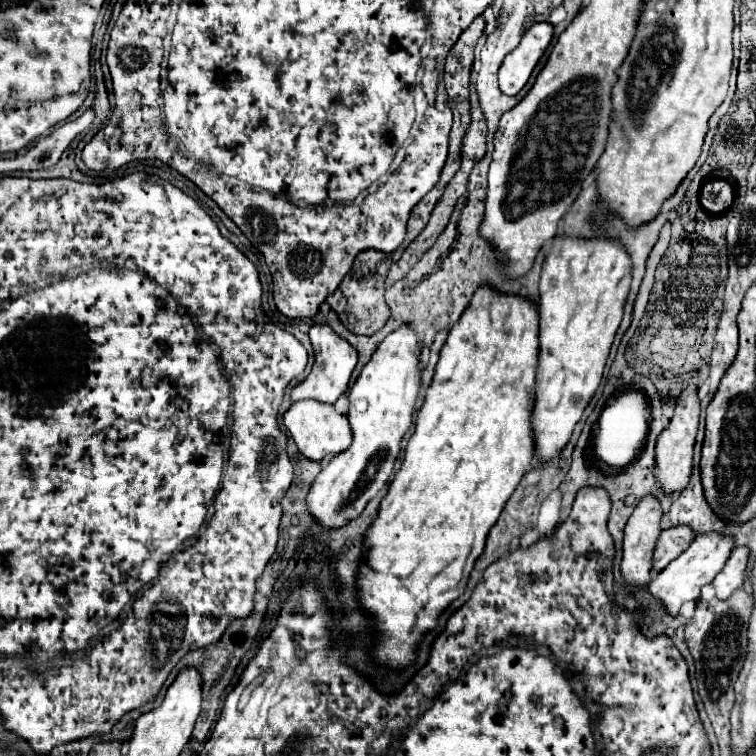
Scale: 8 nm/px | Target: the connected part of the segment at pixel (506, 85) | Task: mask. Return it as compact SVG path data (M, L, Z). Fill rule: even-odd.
M548 21L536 23L524 33L520 45L514 51L510 51L510 55L506 55L498 71L498 83L502 93L516 95L528 83L536 63L540 61L540 57L552 41L552 33L554 27Z

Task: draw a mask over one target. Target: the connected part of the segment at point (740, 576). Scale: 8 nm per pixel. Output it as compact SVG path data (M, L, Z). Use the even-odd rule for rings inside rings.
M736 547L732 551L728 563L724 565L724 569L714 579L718 599L728 599L736 589L742 587L744 577L746 577L748 559L750 559L750 549L748 547Z

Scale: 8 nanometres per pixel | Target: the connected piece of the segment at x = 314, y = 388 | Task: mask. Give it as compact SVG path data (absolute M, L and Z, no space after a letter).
M314 323L308 331L312 347L314 347L314 365L310 375L298 383L290 397L292 401L302 401L302 399L316 399L322 403L336 403L336 399L346 391L350 375L356 367L358 361L358 353L354 351L354 347L350 347L350 343L346 343L346 339L342 339L340 335L334 335L334 331L330 331L330 325L324 323Z

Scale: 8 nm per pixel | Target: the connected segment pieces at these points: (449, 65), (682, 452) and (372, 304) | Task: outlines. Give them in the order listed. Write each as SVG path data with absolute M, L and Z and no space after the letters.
M478 15L478 19L474 19L474 23L460 35L460 39L456 41L456 45L452 47L452 51L448 53L446 59L446 71L444 71L444 83L446 83L446 93L448 93L448 101L450 101L450 109L454 113L454 123L452 123L452 131L450 131L450 151L448 151L448 159L446 165L442 169L438 187L446 187L448 181L454 177L454 173L460 167L460 155L462 155L462 139L466 137L466 131L470 129L470 69L472 69L472 61L474 61L474 47L478 43L478 39L482 37L486 27L486 19L484 15Z
M688 385L684 393L688 397L678 397L678 405L670 419L670 425L658 435L658 443L656 443L654 475L660 487L668 493L682 491L688 485L688 479L692 473L692 453L694 453L694 439L696 439L698 417L700 417L700 397L698 397L698 387L694 385Z
M366 249L358 253L358 259L354 259L354 267L350 269L350 273L342 279L342 283L338 285L338 289L328 295L328 305L338 313L340 321L344 323L344 327L356 335L374 335L376 331L380 331L388 317L390 317L390 307L384 301L384 281L386 281L386 273L390 269L390 265L400 257L398 249L388 253L386 259L378 259L380 255L376 255L374 249Z

